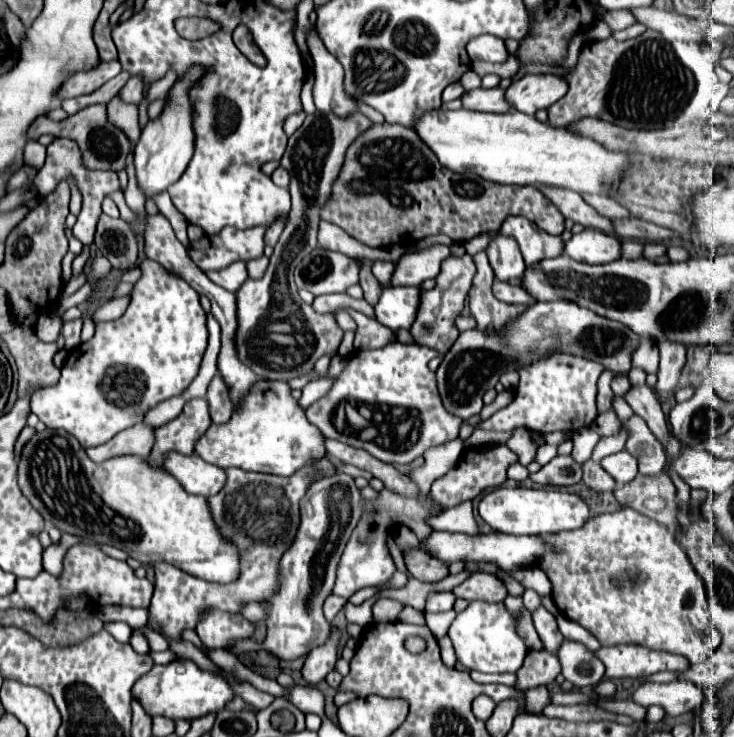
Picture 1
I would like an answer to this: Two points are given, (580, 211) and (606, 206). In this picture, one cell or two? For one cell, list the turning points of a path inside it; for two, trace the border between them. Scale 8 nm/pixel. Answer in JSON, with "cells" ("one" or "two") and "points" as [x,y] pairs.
{"cells":"two","points":[[582,195],[582,198],[590,206],[592,206],[594,210],[597,210],[601,215],[604,215],[606,218],[611,219]]}

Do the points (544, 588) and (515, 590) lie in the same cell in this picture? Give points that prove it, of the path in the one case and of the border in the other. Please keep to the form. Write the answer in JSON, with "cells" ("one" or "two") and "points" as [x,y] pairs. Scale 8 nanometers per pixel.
{"cells":"two","points":[[507,572],[512,578],[514,578],[514,580],[517,580],[525,589]]}

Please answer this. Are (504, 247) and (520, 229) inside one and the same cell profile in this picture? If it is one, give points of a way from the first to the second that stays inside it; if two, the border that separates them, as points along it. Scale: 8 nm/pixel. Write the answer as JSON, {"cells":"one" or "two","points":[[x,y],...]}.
{"cells":"two","points":[[500,233],[508,235],[509,237],[514,237],[517,240],[517,245],[519,245],[520,247],[524,262],[526,263],[527,267]]}

